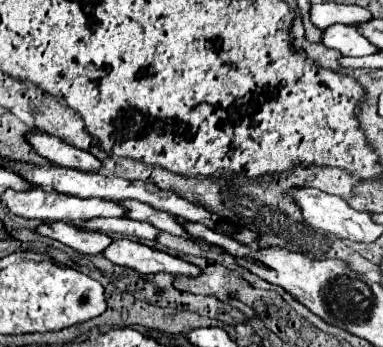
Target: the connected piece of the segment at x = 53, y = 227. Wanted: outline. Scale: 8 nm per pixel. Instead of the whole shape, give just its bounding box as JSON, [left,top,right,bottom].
[38,221,112,255]

